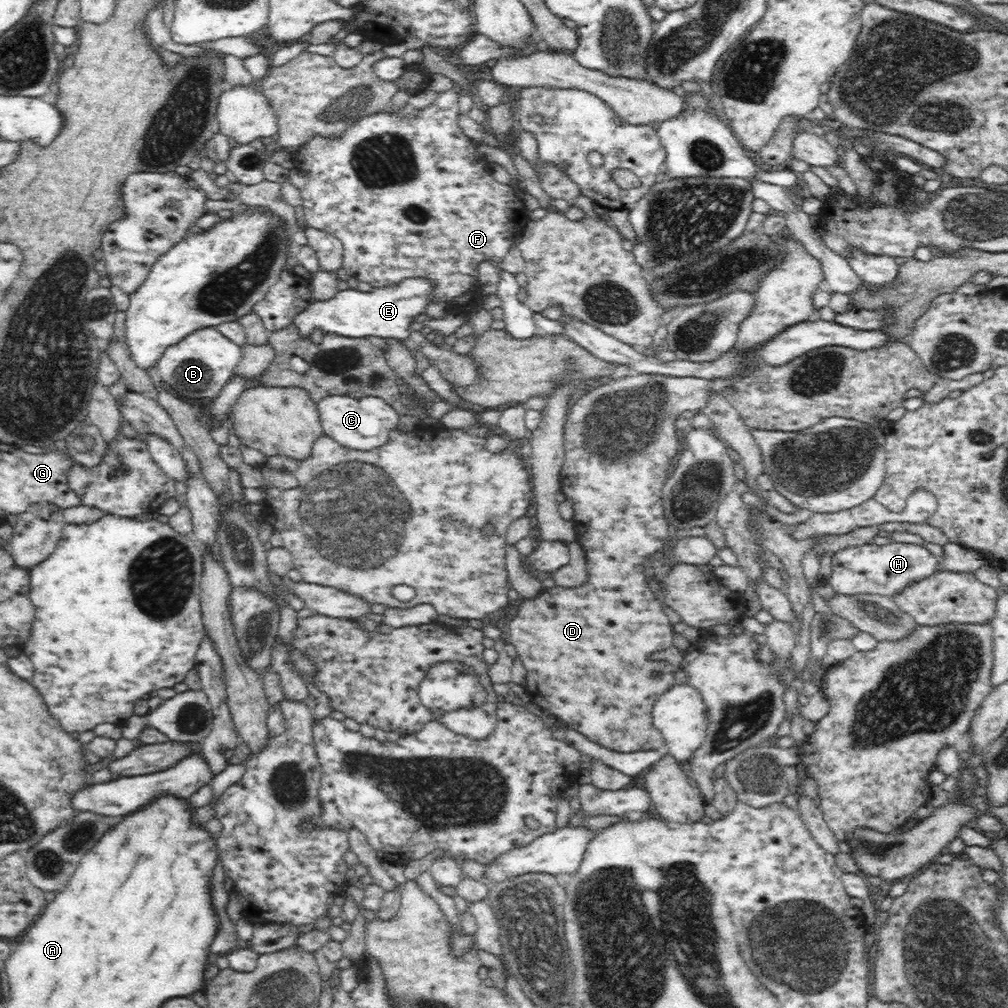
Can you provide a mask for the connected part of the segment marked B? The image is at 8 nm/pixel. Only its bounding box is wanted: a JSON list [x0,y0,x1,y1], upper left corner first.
[156,327,242,398]

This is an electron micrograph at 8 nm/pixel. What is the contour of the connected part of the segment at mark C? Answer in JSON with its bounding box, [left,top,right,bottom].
[316,395,400,451]

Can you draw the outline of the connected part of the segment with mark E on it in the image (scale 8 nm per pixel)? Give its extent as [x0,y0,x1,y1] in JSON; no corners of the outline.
[293,278,437,341]

